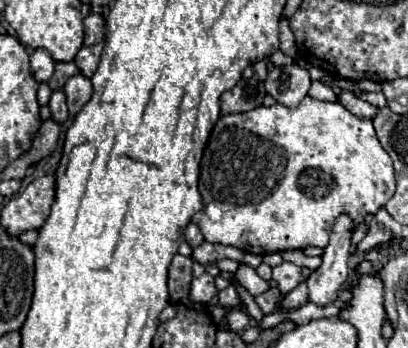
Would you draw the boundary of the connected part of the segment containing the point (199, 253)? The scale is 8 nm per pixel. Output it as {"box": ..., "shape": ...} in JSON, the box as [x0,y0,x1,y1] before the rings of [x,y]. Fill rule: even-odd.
{"box":[192,242,244,266],"shape":[[[202,242],[200,246],[194,248],[194,254],[192,258],[204,266],[208,264],[214,264],[218,260],[224,260],[224,258],[230,258],[230,260],[236,260],[240,262],[244,258],[244,252],[240,248],[234,248],[234,246],[224,246],[224,244],[212,244],[212,242]]]}

